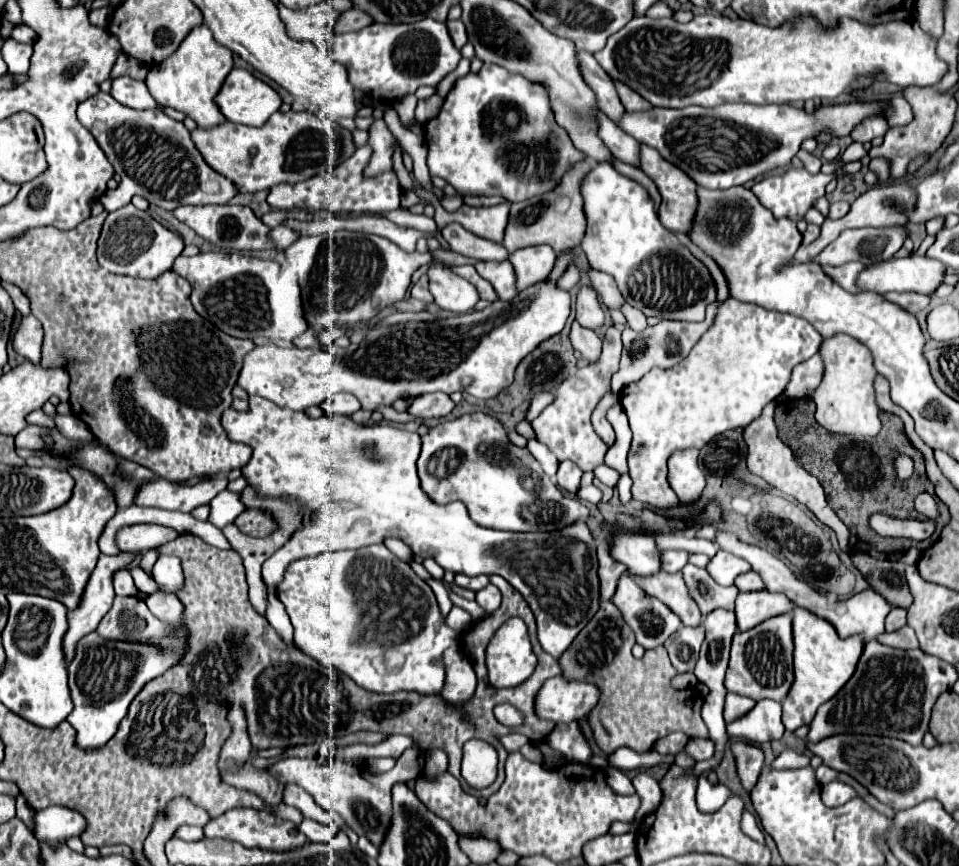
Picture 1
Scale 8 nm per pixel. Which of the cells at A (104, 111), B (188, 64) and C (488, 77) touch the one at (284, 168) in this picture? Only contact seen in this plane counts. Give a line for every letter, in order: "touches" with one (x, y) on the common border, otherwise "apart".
A: touches (211, 166)
B: touches (211, 126)
C: apart

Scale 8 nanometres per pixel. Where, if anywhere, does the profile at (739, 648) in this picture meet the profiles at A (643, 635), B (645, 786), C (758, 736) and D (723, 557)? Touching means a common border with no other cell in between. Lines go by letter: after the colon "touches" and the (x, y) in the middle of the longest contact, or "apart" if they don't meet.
A: apart
B: apart
C: touches (769, 698)
D: apart

